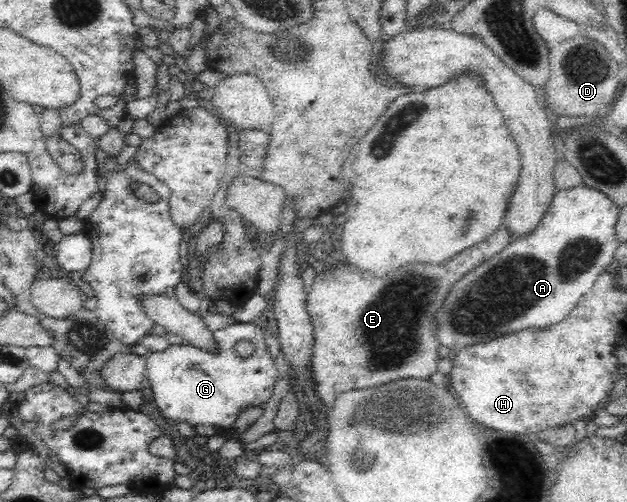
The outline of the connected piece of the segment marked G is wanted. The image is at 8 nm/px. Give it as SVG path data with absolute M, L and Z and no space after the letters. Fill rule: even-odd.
M232 323L214 332L215 347L202 349L190 343L170 345L166 350L146 355L146 378L150 382L152 396L160 415L175 425L188 424L191 427L212 426L217 432L232 431L245 409L266 409L274 395L274 386L278 380L278 364L272 357L268 344L263 336L263 329L254 323ZM248 338L256 345L253 355L242 359L234 353L232 346L237 340Z

